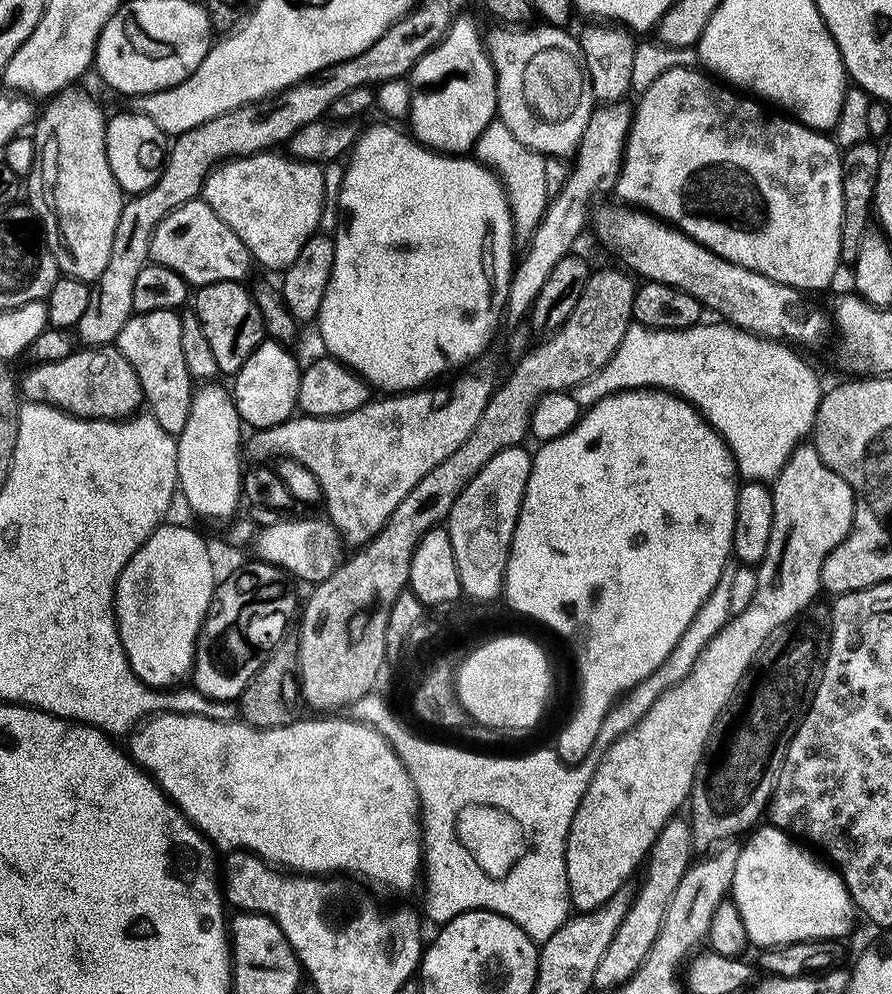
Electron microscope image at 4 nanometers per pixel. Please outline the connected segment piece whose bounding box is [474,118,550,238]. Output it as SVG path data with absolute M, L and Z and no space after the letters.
M498 118L482 130L482 134L476 139L474 149L475 159L484 167L495 172L500 183L504 185L504 192L508 195L508 205L512 211L512 227L524 238L531 237L532 232L538 226L542 214L548 208L550 191L548 192L548 168L545 157L540 153L522 146L514 134Z

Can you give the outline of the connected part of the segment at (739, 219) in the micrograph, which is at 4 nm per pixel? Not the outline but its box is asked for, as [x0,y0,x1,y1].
[614,68,844,290]

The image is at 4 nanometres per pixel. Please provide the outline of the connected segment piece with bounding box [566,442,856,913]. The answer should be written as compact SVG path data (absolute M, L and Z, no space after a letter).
M802 442L790 454L790 458L786 462L786 466L782 466L782 470L776 475L776 479L771 481L772 497L774 498L774 527L770 529L770 546L766 546L766 558L758 565L756 577L758 578L758 590L754 592L754 602L750 602L750 606L746 606L746 610L735 613L732 619L728 621L728 625L714 636L707 646L702 650L702 654L698 656L698 662L694 664L690 670L690 674L686 674L686 678L682 682L678 682L674 687L666 689L658 698L658 702L654 702L654 706L650 706L650 710L642 717L629 732L624 732L612 743L608 748L603 749L602 755L599 757L596 773L592 775L590 786L586 790L586 794L582 798L582 802L578 806L578 810L574 814L574 822L570 822L570 830L566 838L566 878L568 879L568 899L571 907L577 913L593 912L598 910L598 906L602 906L610 898L614 898L614 894L618 894L618 890L625 887L629 883L628 879L632 875L637 875L638 869L647 861L648 852L654 846L654 842L658 838L658 834L667 826L668 821L677 815L676 808L680 808L689 803L692 794L692 783L696 777L696 771L700 765L700 760L704 757L704 747L708 744L710 734L714 730L717 718L724 713L724 707L732 701L732 695L736 692L736 688L740 685L740 679L746 675L748 669L752 667L753 660L760 653L760 649L780 631L781 628L793 623L801 614L807 613L813 607L816 595L821 595L820 575L822 574L822 566L826 562L826 558L834 550L834 546L838 546L847 538L848 532L852 528L852 519L854 518L854 510L856 509L856 495L850 490L850 486L839 476L834 474L834 470L830 470L826 466L826 462L822 462L822 458L818 458L818 450L811 442Z

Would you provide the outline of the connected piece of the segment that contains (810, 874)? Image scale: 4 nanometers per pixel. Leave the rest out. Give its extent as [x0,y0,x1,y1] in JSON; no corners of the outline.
[731,824,856,948]

